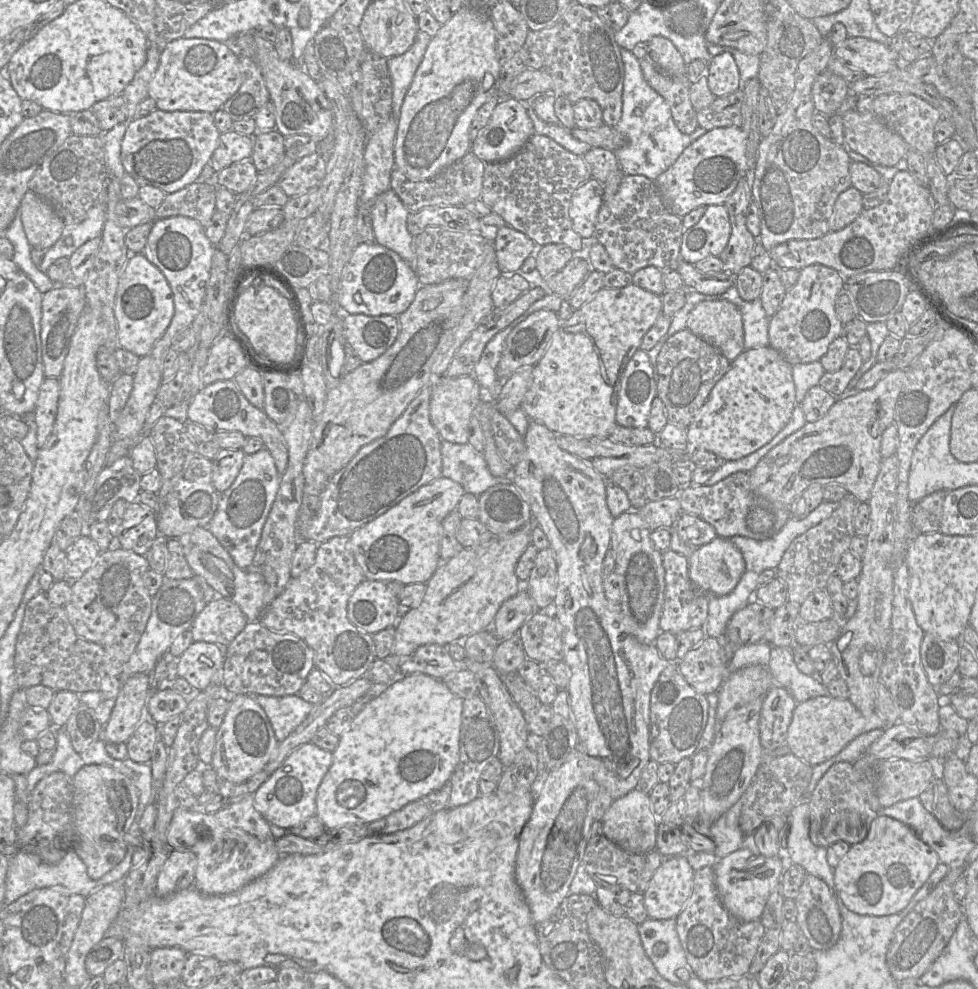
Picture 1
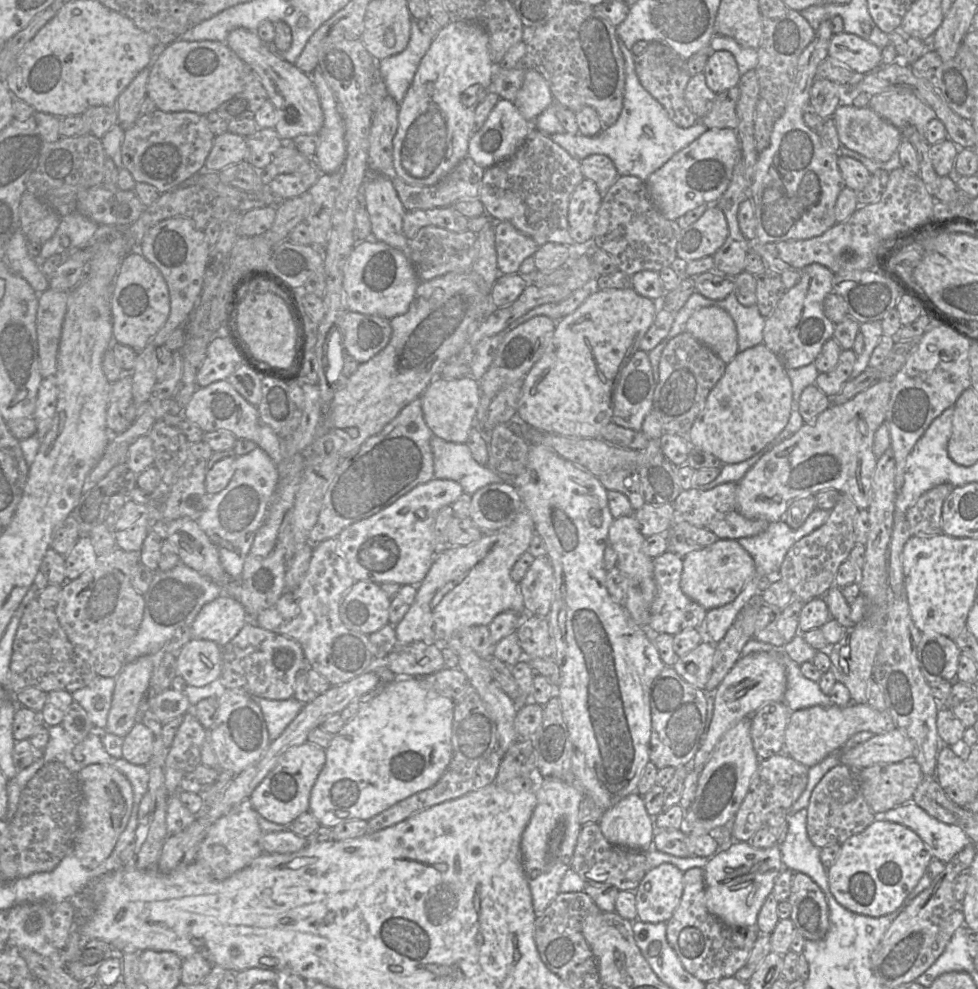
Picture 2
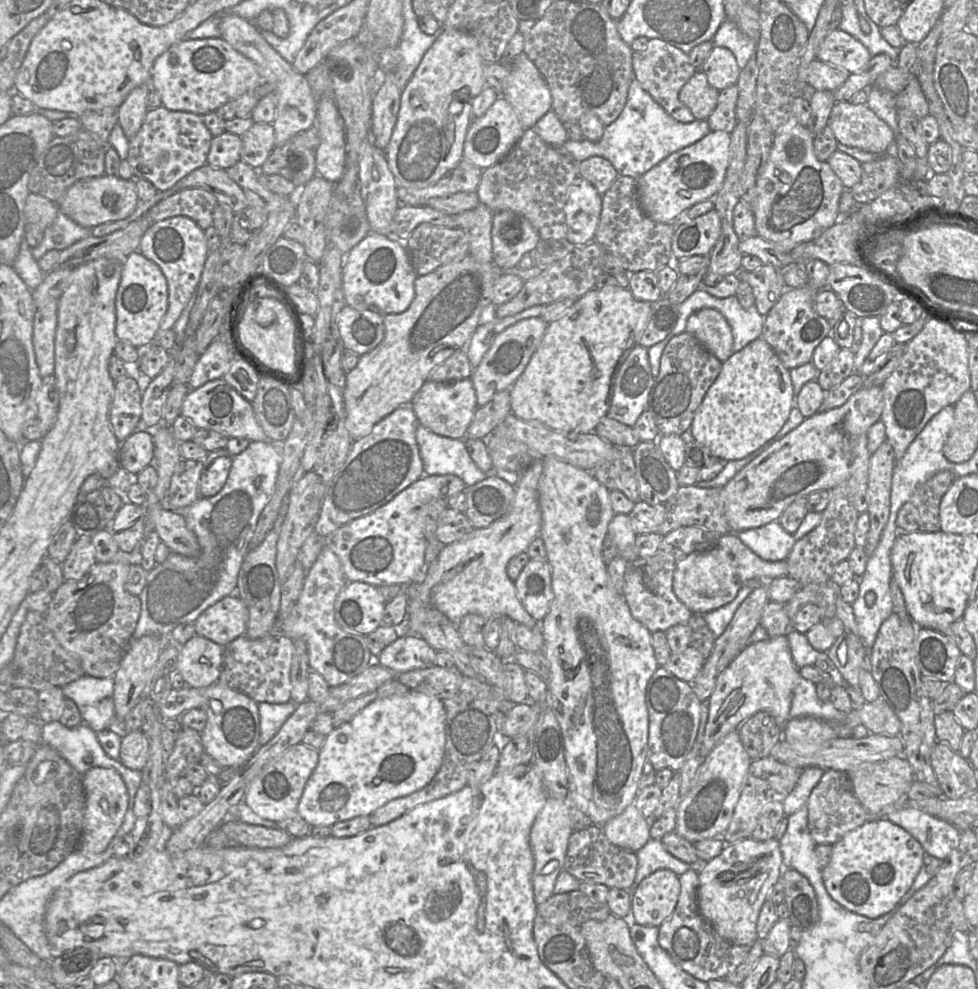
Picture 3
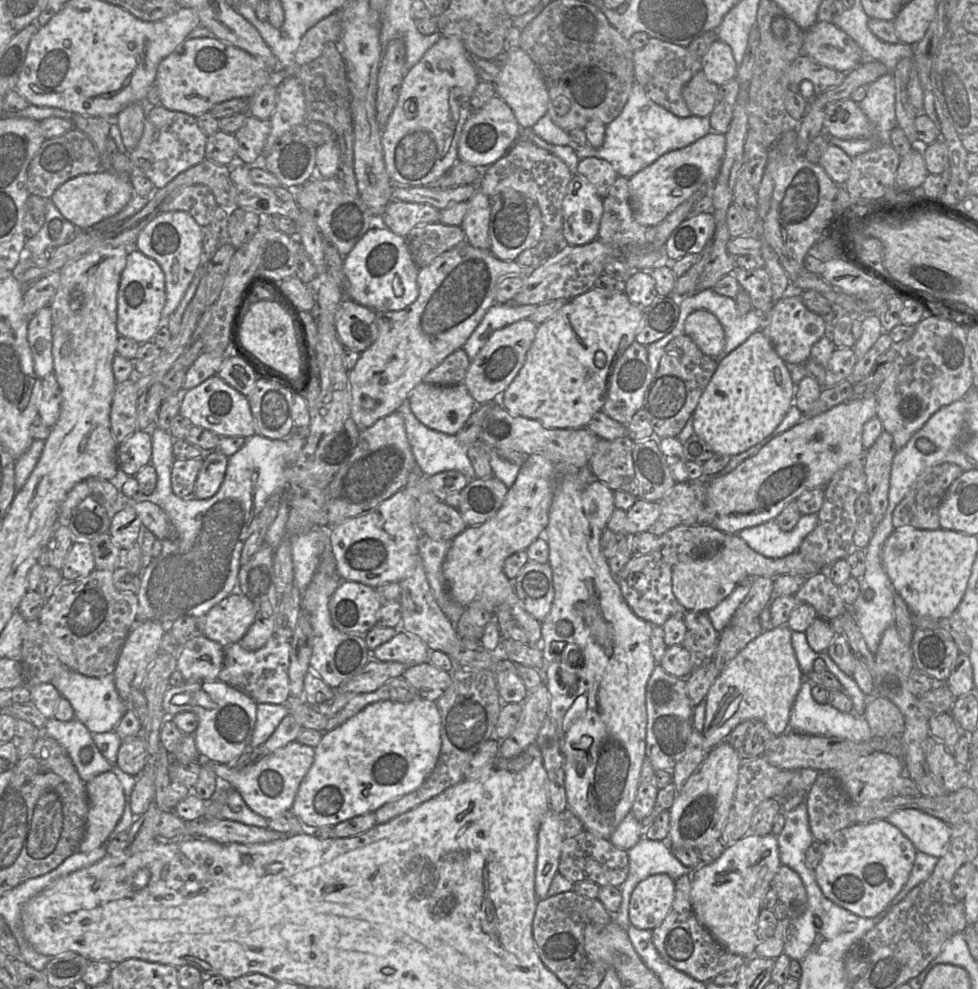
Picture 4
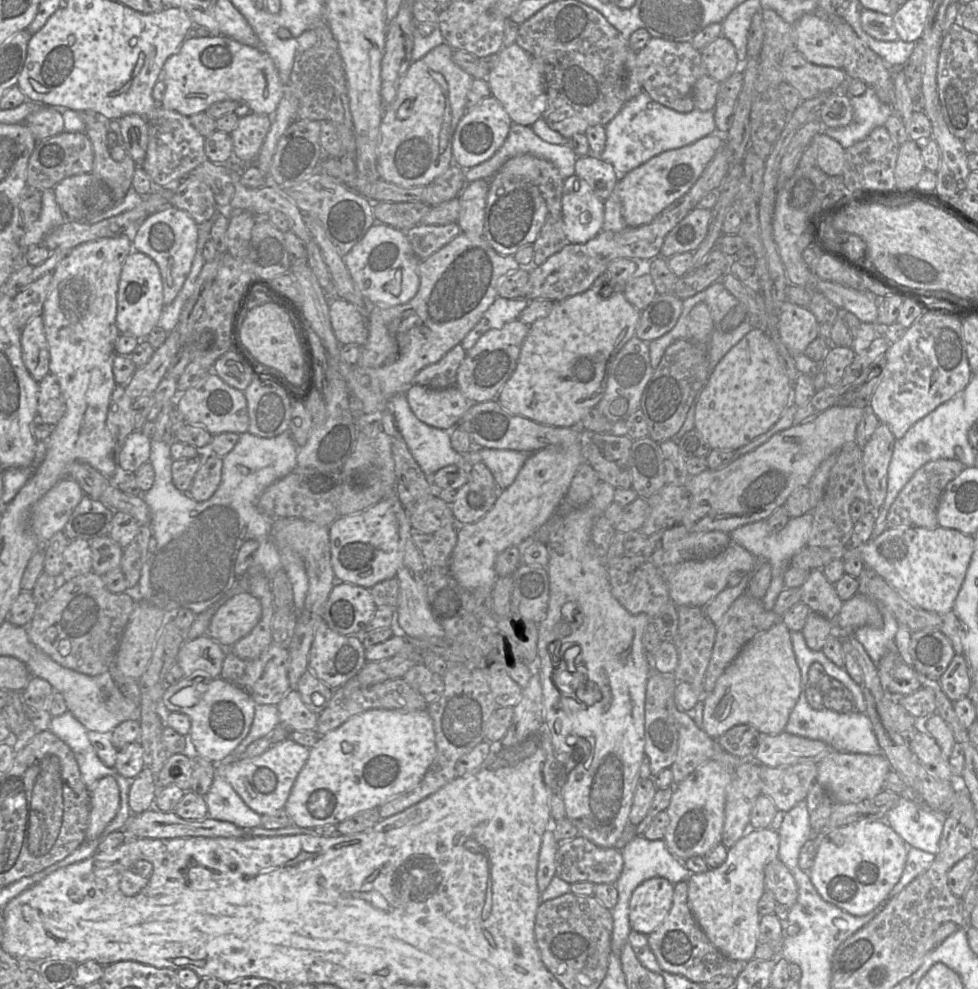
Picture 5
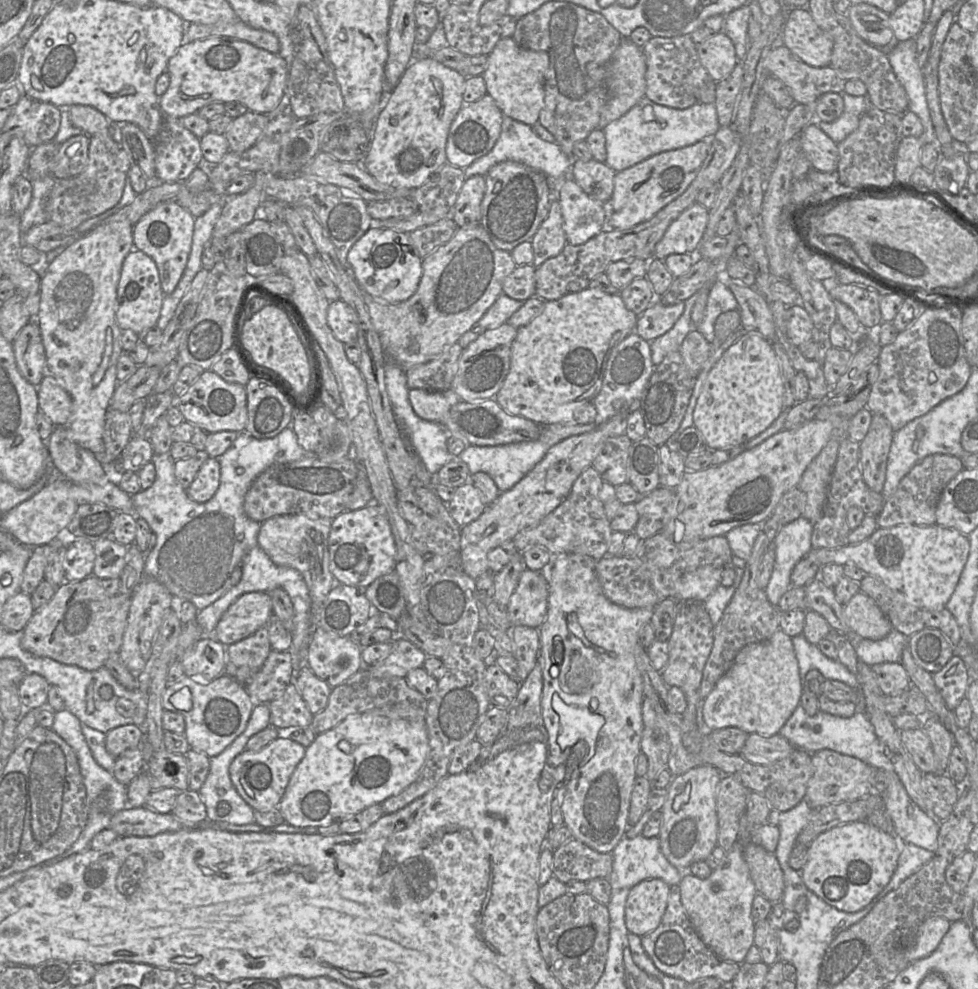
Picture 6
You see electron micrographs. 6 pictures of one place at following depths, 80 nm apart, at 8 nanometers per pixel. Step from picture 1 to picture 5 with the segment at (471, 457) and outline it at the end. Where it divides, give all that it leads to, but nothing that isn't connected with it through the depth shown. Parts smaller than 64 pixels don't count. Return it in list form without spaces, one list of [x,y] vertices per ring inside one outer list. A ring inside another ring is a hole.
[[[405,393],[396,394],[391,399],[388,409],[393,413],[397,428],[402,434],[410,453],[426,476],[433,476],[440,469],[449,465],[459,466],[470,475],[473,465],[468,464],[463,454],[452,448],[450,431],[435,428],[420,421],[411,410]]]

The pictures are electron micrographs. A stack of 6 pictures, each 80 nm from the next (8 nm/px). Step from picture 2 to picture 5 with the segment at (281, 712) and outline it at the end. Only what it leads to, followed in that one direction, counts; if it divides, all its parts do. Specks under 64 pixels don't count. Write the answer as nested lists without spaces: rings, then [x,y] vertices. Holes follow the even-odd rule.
[[[256,704],[250,731],[246,738],[232,752],[233,757],[241,758],[241,754],[252,742],[262,737],[269,737],[279,724],[281,723],[277,705]]]

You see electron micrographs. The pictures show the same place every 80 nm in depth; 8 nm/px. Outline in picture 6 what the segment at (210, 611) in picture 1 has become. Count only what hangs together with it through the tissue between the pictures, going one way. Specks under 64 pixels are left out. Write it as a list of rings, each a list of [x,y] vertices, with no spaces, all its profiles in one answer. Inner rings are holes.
[[[245,593],[222,615],[212,636],[229,646],[267,626],[272,616],[273,603],[269,593]]]

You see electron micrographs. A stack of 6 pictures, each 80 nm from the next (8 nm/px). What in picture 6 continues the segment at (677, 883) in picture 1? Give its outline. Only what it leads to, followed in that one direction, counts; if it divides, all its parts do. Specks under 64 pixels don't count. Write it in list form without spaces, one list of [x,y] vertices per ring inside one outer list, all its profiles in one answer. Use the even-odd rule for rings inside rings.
[[[653,878],[635,885],[625,905],[625,923],[629,933],[640,937],[658,927],[665,913],[670,885]]]

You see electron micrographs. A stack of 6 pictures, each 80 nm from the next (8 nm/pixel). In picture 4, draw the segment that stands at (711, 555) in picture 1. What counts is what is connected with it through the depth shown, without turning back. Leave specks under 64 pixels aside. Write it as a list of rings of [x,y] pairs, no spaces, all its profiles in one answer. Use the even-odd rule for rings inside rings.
[[[728,534],[722,548],[712,556],[681,560],[673,566],[672,592],[687,611],[708,612],[748,576],[774,579],[782,575],[799,575],[807,579],[818,572],[817,566],[798,551],[783,558],[771,559],[755,552],[737,534]]]

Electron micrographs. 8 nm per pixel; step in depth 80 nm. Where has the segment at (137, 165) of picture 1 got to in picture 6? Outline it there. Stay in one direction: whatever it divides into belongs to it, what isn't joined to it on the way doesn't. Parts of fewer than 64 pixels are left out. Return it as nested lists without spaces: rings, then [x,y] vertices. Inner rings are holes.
[[[164,116],[153,145],[158,182],[183,183],[204,161],[200,139],[177,118]]]

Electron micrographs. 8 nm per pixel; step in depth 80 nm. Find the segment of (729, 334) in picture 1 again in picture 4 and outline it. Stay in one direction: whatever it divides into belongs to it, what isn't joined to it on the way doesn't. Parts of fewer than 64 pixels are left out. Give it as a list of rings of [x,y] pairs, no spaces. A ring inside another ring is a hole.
[[[707,310],[692,312],[685,321],[684,332],[704,354],[718,361],[725,346],[725,333],[713,313]]]

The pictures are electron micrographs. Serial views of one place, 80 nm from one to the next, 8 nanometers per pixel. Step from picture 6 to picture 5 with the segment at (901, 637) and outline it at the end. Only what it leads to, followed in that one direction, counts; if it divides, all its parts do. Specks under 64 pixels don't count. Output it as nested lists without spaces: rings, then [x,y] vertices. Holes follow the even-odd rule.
[[[878,604],[883,616],[882,628],[863,626],[856,629],[853,636],[863,645],[872,661],[877,664],[881,658],[894,646],[898,631],[898,621],[894,614],[885,606]]]

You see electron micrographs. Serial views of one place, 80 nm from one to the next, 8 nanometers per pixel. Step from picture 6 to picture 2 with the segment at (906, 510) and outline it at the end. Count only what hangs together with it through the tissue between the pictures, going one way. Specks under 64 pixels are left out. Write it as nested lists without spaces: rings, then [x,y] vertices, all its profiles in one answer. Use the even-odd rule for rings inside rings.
[[[942,483],[925,492],[906,512],[913,535],[934,536],[942,533],[942,506],[954,486]]]

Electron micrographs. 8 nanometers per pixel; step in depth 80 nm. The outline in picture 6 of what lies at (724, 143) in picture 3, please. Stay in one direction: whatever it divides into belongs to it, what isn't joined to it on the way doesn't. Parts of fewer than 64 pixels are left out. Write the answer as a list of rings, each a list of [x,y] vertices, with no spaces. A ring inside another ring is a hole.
[[[710,140],[661,152],[632,167],[617,172],[614,190],[605,204],[606,227],[624,230],[650,220],[658,211],[685,192],[696,178],[710,149]]]

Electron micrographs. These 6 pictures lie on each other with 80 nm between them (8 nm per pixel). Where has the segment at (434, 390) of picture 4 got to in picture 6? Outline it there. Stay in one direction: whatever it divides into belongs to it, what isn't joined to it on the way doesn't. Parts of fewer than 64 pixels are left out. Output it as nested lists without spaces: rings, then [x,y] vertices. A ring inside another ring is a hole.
[[[415,388],[409,389],[409,401],[417,416],[430,422],[442,423],[451,407],[461,399],[452,389],[427,391]]]

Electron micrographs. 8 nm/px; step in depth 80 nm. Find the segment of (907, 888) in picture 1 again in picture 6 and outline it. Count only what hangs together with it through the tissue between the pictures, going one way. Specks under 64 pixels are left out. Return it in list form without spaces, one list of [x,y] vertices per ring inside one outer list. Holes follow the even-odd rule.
[[[867,821],[848,822],[819,834],[810,844],[808,859],[799,871],[806,887],[819,898],[840,911],[854,913],[866,907],[889,883],[896,870],[901,842]]]

